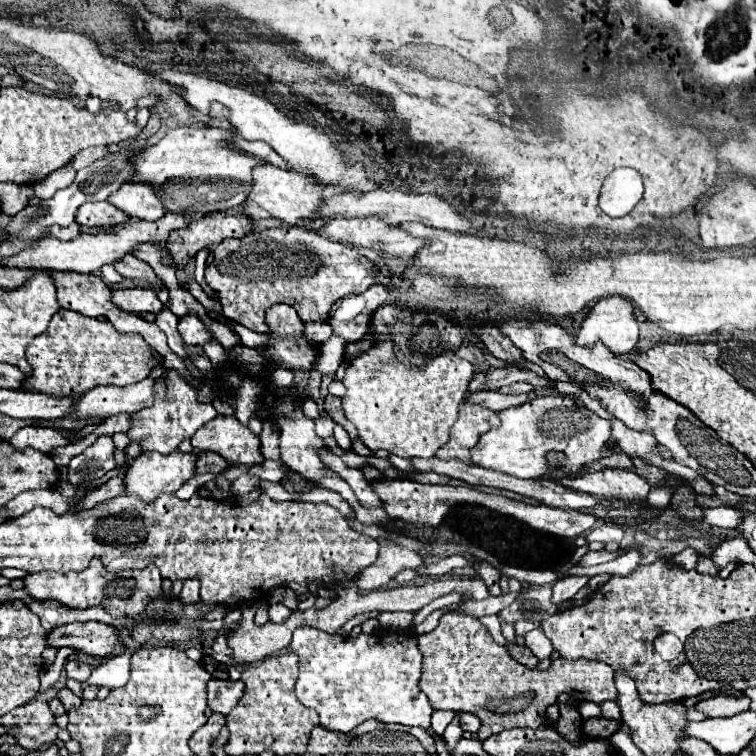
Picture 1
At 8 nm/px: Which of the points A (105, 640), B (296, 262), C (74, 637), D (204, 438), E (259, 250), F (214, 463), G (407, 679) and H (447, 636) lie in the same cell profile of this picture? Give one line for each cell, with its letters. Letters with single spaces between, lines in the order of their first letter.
A C
B E
D
F
G
H

